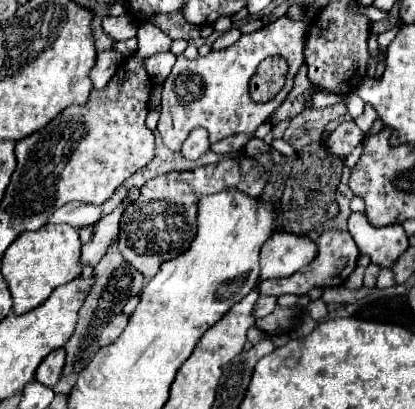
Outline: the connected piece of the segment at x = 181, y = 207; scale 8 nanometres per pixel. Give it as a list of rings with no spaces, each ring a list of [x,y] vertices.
[[[228,158],[204,168],[174,172],[158,176],[142,186],[140,198],[124,210],[120,220],[120,254],[146,280],[150,280],[162,262],[182,254],[196,236],[196,204],[206,194],[222,192],[224,188],[238,188],[250,196],[260,196],[266,184],[266,172],[250,158],[240,162]]]

